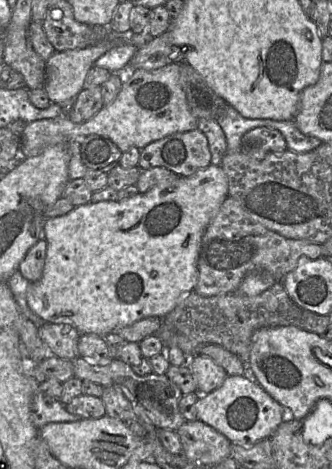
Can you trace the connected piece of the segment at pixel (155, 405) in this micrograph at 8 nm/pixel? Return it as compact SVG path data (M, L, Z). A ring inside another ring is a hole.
M80 356L73 359L72 362L74 376L81 381L89 380L103 387L118 385L131 402L135 413L144 422L151 422L157 428L176 431L186 421L179 409L179 401L183 394L166 374L150 373L145 376L139 376L134 373L129 364L119 358L114 358L107 365L99 365Z

